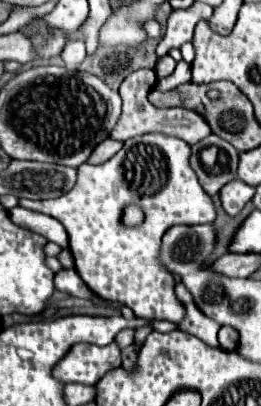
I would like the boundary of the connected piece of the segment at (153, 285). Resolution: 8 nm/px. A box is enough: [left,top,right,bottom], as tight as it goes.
[20,134,216,322]

